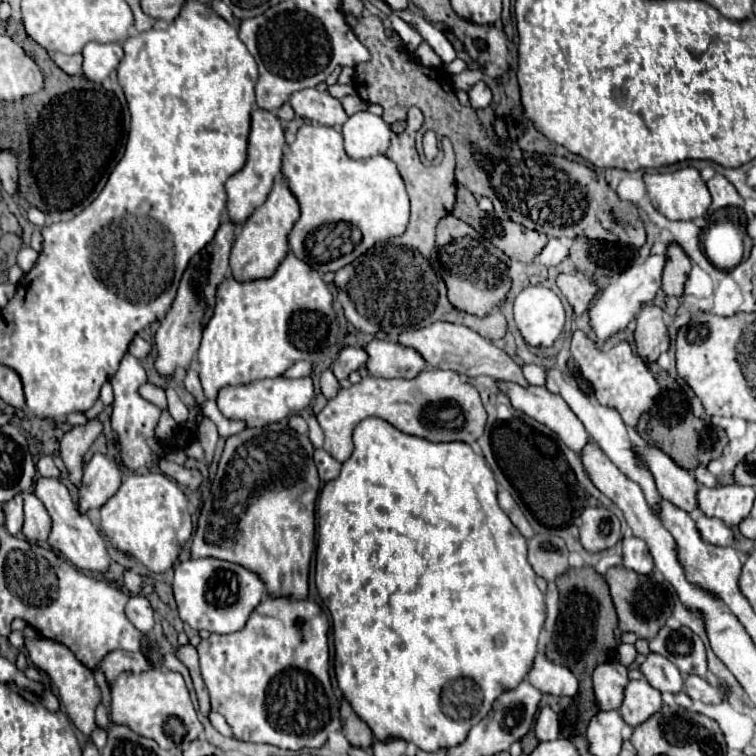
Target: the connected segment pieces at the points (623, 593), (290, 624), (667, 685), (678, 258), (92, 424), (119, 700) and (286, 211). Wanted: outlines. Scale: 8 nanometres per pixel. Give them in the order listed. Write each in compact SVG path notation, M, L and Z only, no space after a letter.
M622 565L610 567L604 577L610 585L610 593L614 599L614 607L616 607L622 631L632 631L642 639L650 639L662 629L662 625L666 625L666 619L672 615L672 609L674 609L672 591L668 591L666 583L658 585L658 581L652 575L640 575Z
M266 595L248 617L246 627L238 633L220 637L212 633L198 645L200 671L210 693L212 709L222 713L232 727L234 737L250 743L270 743L280 749L320 747L332 731L340 729L338 699L334 695L328 673L328 617L312 599L296 599L290 595Z
M648 653L646 661L640 665L640 671L644 673L646 681L658 691L668 691L668 693L682 691L684 681L682 681L678 667L664 655Z
M676 243L668 247L666 257L668 261L666 261L664 275L662 275L662 291L672 297L682 297L688 273L692 269L692 261Z
M98 417L88 419L86 425L74 425L64 433L60 441L60 457L68 467L68 479L78 487L82 479L82 457L90 449L92 441L102 433L102 423Z
M148 669L138 675L122 673L112 683L112 721L128 725L134 733L154 739L162 749L176 749L184 743L198 739L204 731L186 683L178 671L170 669Z
M280 177L274 181L274 187L268 195L268 199L242 223L238 237L234 239L232 253L230 253L230 267L238 281L252 281L270 277L278 263L288 253L288 235L294 227L294 221L298 221L300 209L298 199L290 193L286 179Z

